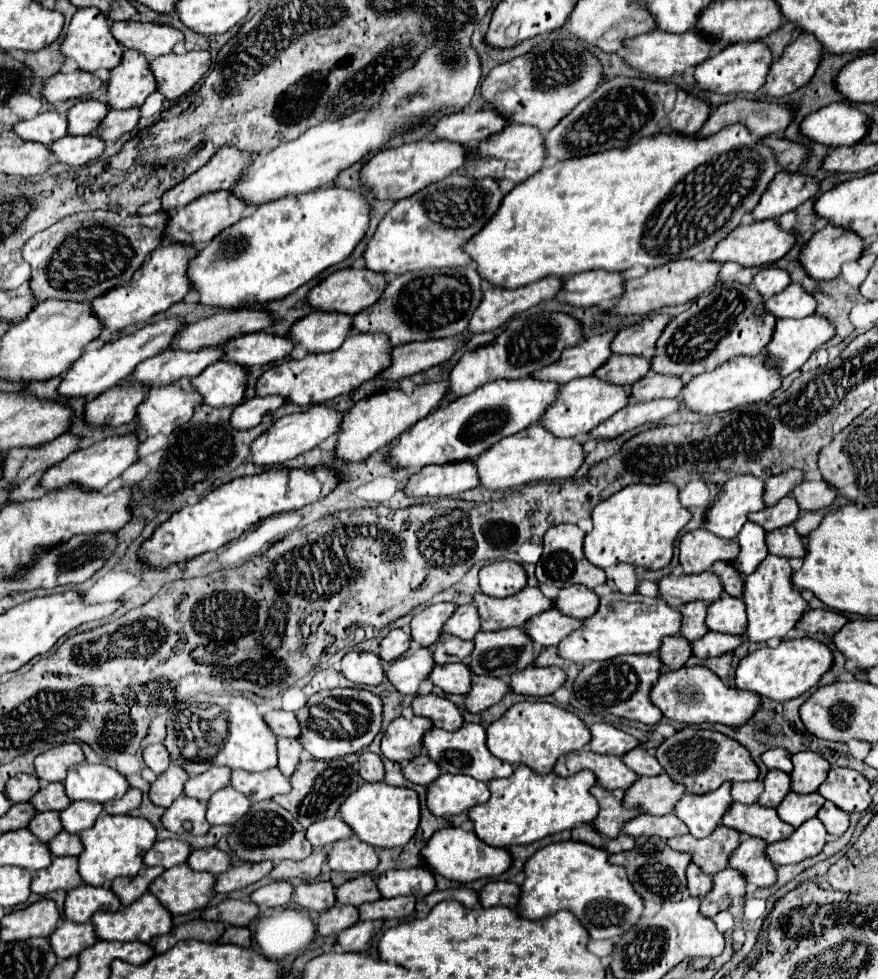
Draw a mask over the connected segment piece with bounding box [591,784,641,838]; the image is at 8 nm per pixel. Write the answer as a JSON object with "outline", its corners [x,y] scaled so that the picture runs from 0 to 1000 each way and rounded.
{"outline":[[[680,801],[678,805],[673,805],[673,811],[682,819],[682,831],[675,838],[675,844],[680,846],[680,850],[694,856],[703,856],[707,850],[707,844],[714,838],[730,831],[730,825],[712,825],[710,821],[712,807],[691,807]]]}

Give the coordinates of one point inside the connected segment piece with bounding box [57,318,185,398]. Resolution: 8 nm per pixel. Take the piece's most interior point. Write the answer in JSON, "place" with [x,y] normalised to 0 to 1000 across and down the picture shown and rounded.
{"place":[108,380]}

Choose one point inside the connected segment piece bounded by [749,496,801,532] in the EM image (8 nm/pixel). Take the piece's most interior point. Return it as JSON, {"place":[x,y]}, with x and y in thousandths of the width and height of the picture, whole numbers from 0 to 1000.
{"place":[894,523]}

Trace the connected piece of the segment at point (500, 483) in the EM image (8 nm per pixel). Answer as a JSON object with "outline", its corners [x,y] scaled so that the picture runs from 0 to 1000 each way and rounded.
{"outline":[[[605,433],[598,439],[568,449],[559,458],[555,458],[548,466],[539,468],[536,472],[543,478],[546,496],[555,501],[577,501],[577,498],[591,498],[598,494],[616,492],[616,490],[641,490],[650,488],[657,478],[664,474],[666,462],[659,449],[655,447],[632,447],[623,439],[618,439],[614,433]]]}

